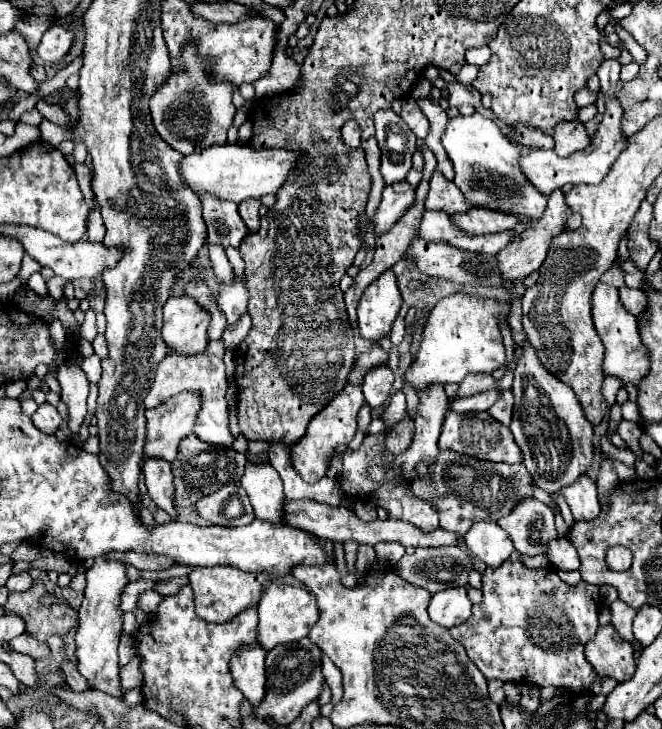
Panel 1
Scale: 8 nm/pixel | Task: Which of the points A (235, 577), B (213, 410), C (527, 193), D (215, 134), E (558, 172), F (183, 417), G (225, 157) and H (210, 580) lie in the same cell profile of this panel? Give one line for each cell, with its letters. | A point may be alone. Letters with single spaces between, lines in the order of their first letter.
A H
B
C
D
E
F
G

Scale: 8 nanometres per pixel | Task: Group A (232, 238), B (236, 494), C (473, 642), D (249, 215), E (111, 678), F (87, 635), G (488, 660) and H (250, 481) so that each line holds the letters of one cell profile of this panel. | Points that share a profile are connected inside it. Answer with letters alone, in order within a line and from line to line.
A
B
C G
D
E F
H

